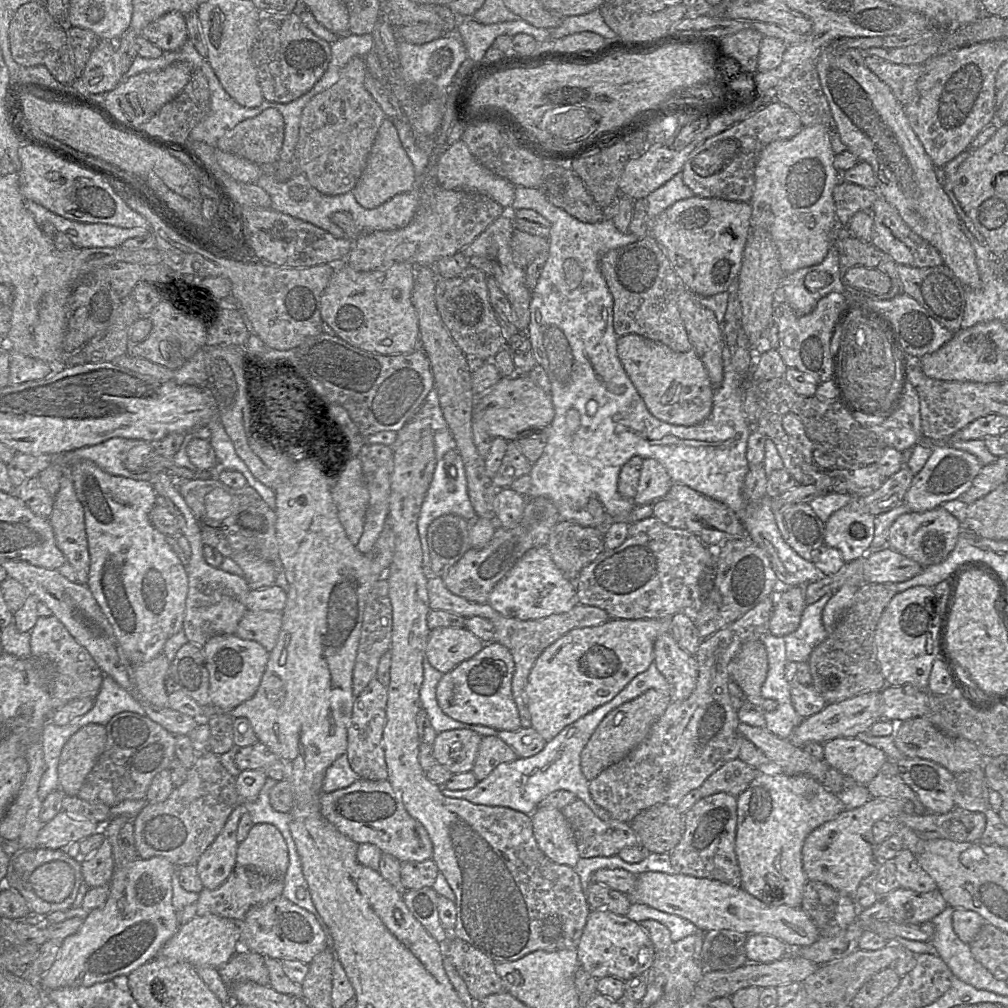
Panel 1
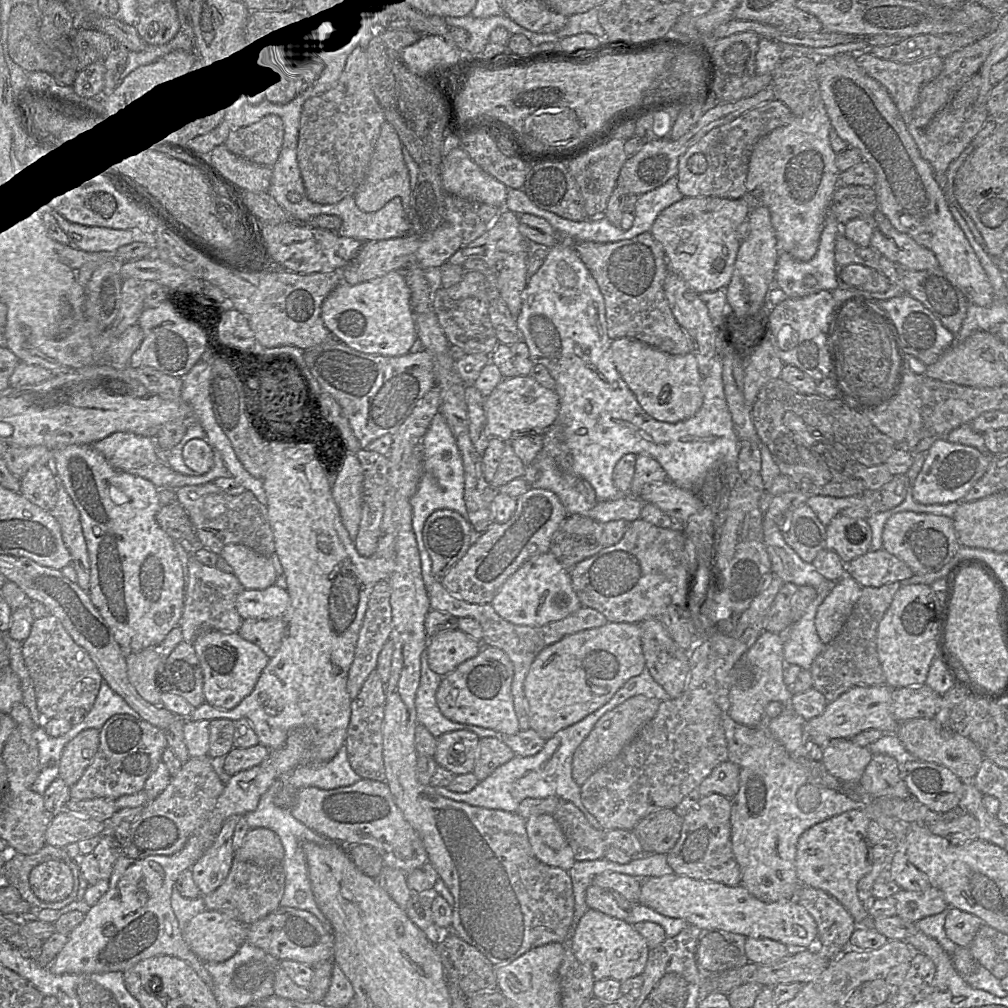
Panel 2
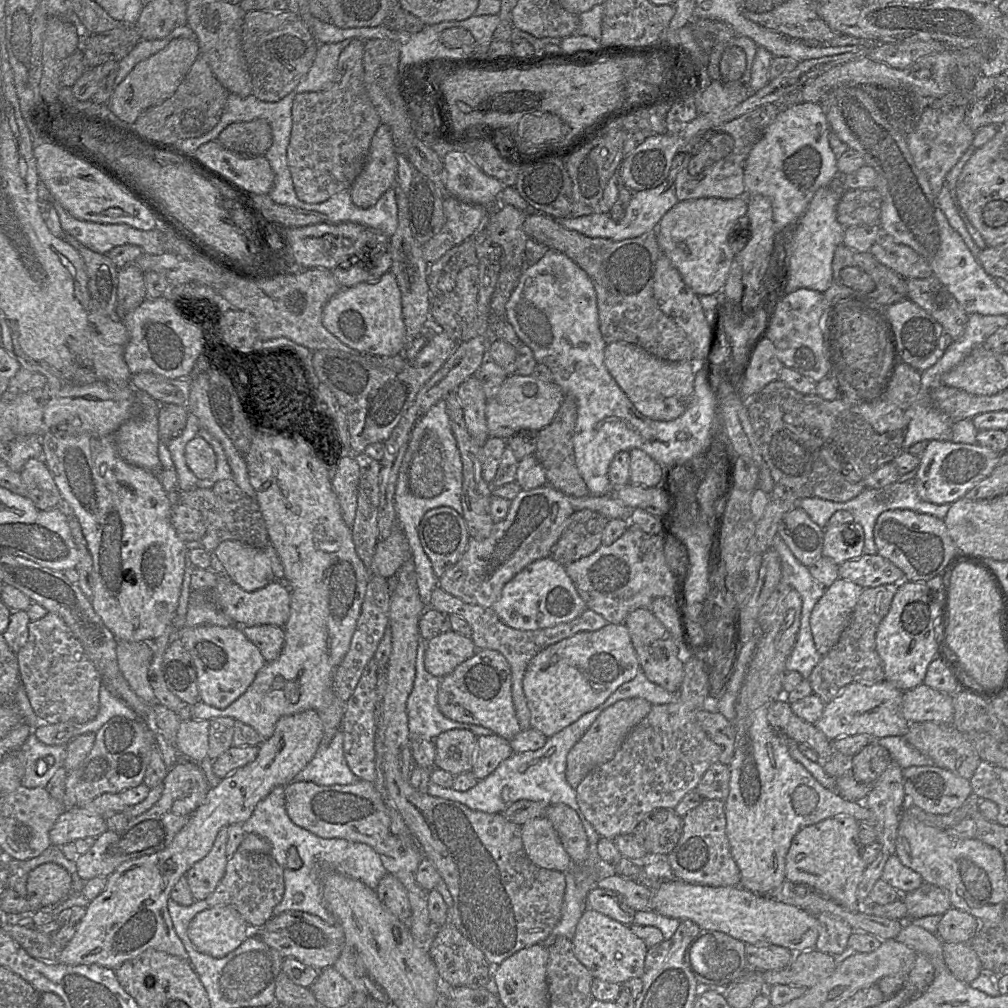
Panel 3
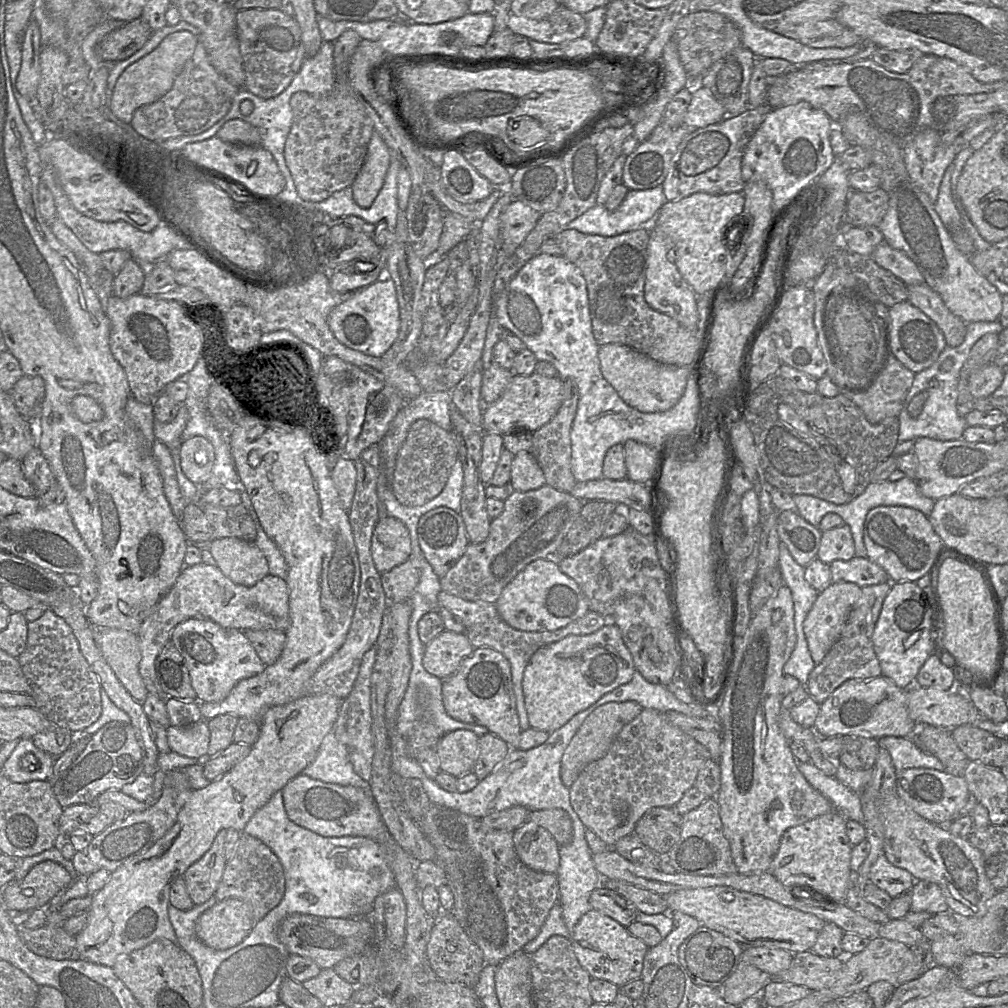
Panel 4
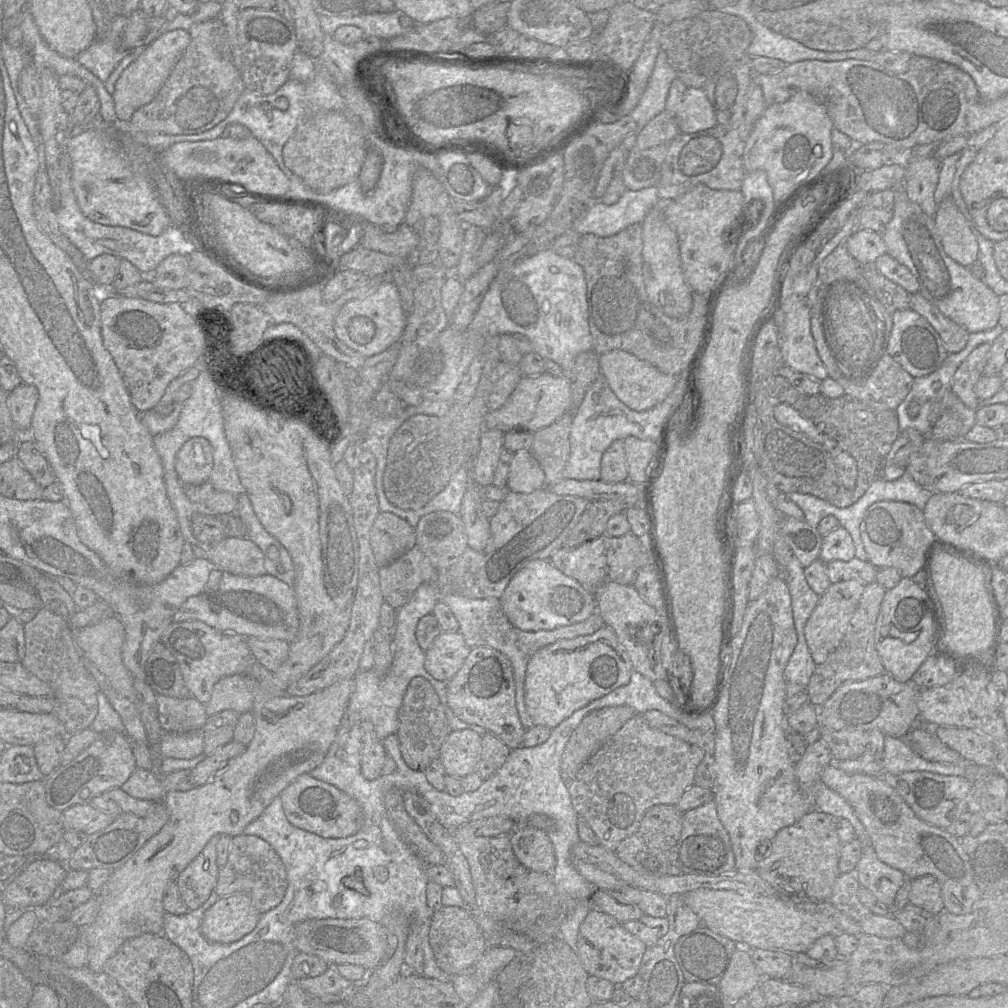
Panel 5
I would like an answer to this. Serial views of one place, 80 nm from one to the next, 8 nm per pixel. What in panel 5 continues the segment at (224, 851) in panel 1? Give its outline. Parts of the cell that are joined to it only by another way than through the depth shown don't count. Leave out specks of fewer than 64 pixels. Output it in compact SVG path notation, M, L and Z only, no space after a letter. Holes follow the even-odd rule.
M221 835L213 836L201 853L177 876L179 894L189 911L199 908L211 893L219 873L216 845Z

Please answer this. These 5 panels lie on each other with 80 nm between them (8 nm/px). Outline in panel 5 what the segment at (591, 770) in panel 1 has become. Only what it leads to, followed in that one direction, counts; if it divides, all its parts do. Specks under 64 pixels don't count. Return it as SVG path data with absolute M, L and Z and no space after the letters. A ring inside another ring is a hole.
M629 706L605 707L586 715L569 737L560 763L562 781L569 785L580 767L636 713Z

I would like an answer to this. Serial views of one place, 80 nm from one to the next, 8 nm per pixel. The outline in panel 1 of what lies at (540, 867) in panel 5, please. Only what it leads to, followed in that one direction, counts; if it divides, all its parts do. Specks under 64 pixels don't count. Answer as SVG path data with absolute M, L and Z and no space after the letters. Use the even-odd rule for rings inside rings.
M538 807L531 814L533 835L552 862L574 868L580 859L573 830L561 810Z

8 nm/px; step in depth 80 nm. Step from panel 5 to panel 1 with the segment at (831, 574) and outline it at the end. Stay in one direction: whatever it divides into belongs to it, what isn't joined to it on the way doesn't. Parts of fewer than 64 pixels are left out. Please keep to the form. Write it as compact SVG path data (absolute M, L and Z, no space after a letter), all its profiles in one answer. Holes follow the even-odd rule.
M889 546L870 550L865 557L865 583L903 582L923 571L919 563Z

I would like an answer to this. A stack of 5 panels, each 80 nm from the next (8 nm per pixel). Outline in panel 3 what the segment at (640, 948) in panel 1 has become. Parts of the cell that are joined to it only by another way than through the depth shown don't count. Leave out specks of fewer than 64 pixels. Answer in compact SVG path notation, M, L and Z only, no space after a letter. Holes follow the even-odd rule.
M586 909L579 919L572 948L578 961L595 979L622 985L633 978L641 978L648 947L628 925L624 925L602 913Z

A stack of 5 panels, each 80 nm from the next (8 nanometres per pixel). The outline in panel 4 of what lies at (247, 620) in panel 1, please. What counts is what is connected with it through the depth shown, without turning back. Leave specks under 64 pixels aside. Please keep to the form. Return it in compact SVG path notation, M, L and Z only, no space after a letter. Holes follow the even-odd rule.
M272 629L243 632L266 666L273 665L279 659L286 643L285 632Z

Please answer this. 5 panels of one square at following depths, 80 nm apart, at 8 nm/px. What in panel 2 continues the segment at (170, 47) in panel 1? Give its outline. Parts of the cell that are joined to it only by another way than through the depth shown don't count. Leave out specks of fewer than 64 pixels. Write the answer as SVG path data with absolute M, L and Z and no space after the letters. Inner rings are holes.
M160 2L139 15L136 29L148 45L169 43L181 30L173 2Z

